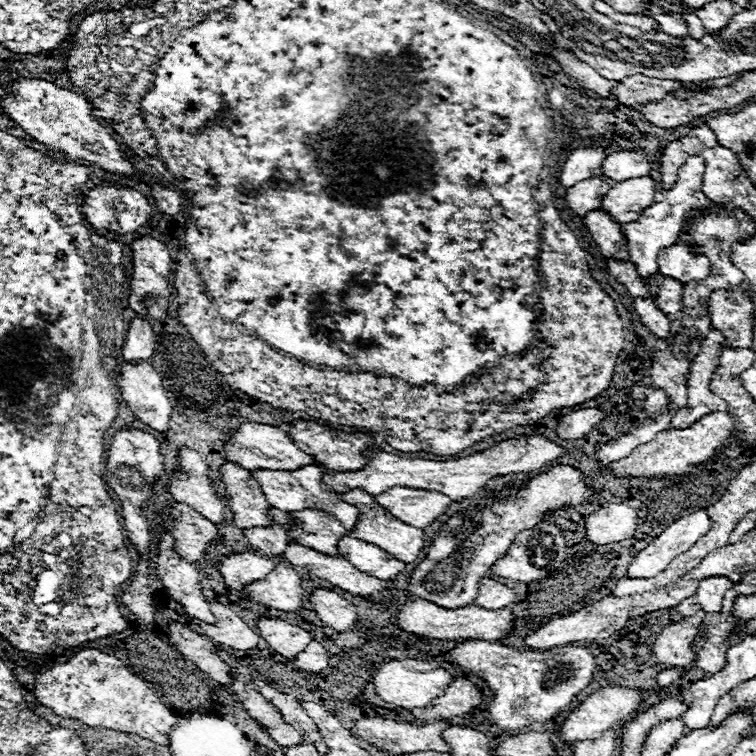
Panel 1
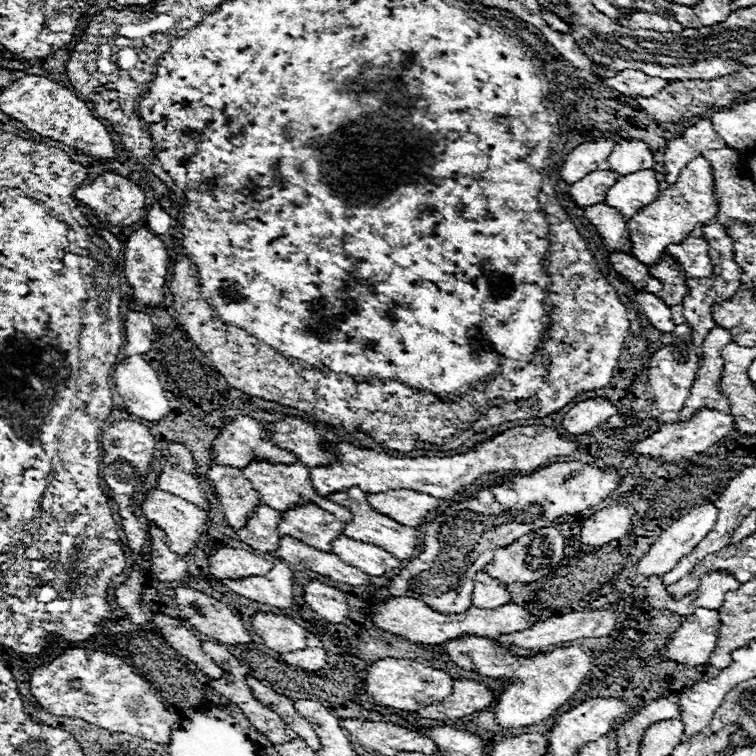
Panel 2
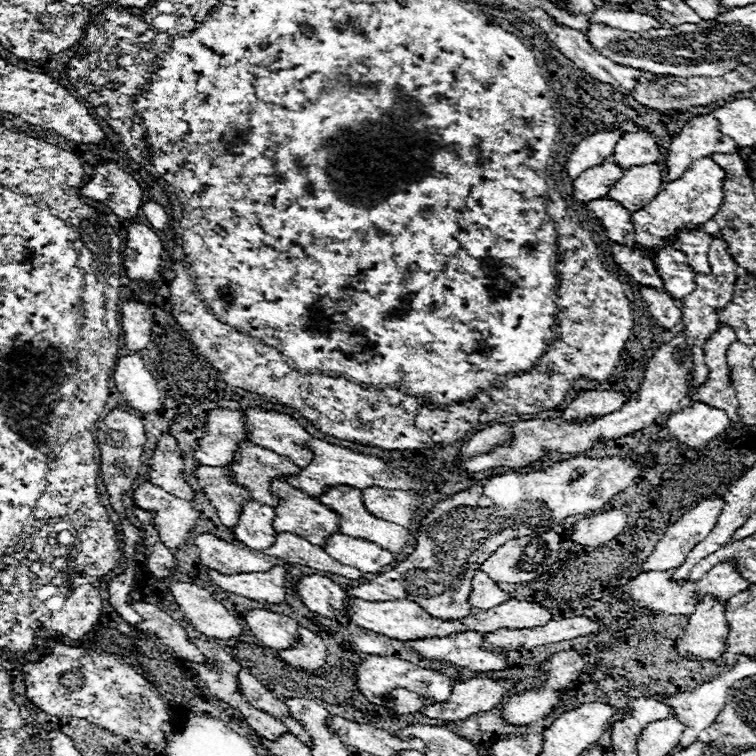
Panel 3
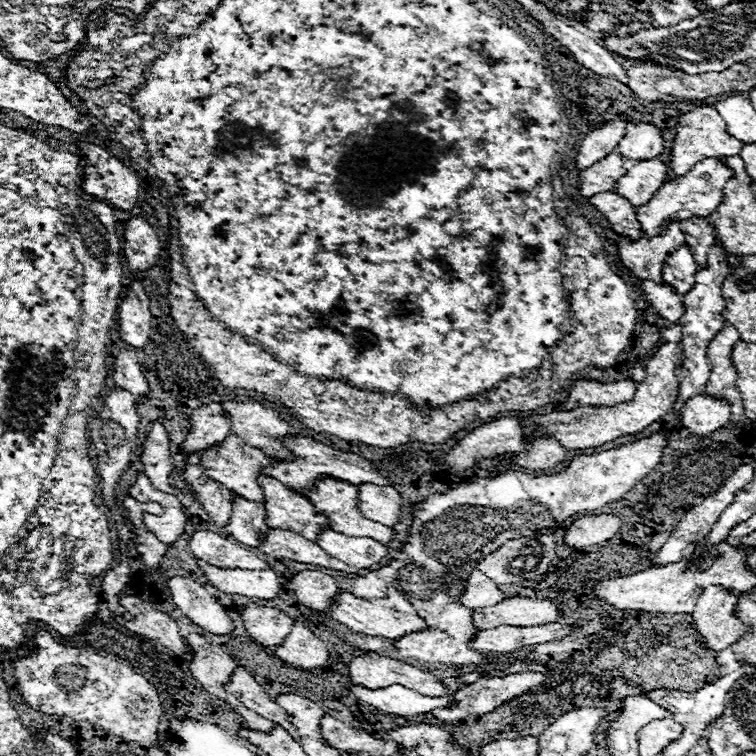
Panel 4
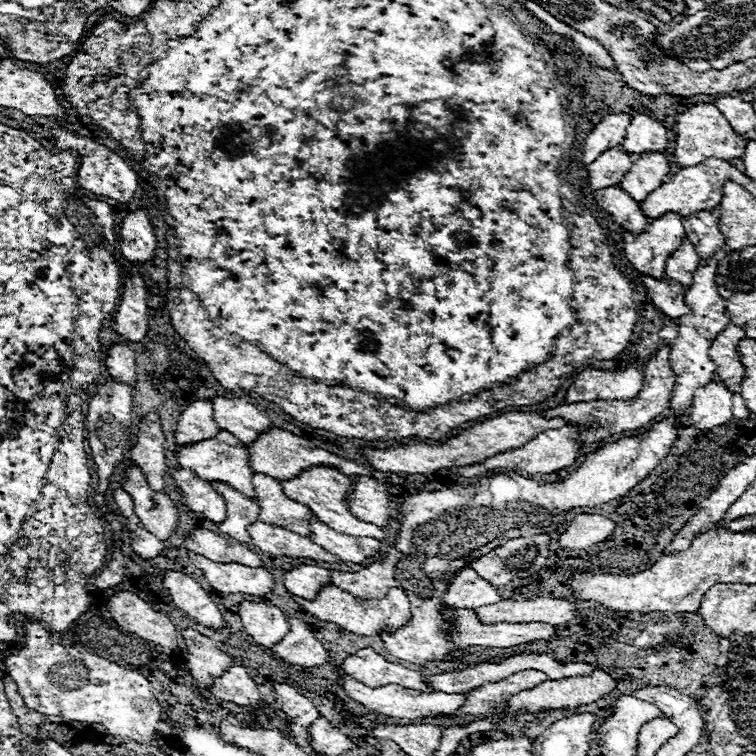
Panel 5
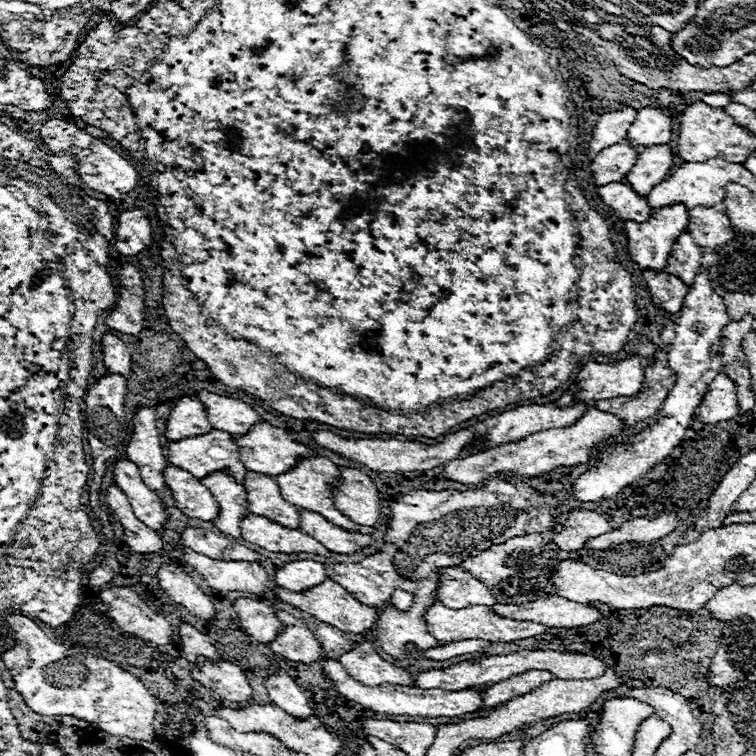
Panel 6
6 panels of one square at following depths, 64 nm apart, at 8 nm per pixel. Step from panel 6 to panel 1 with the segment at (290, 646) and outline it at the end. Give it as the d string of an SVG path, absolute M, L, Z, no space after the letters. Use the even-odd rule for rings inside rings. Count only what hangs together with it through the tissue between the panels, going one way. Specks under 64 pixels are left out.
M312 640L308 648L298 656L294 656L294 660L290 662L306 672L322 672L328 668L328 650L318 640Z

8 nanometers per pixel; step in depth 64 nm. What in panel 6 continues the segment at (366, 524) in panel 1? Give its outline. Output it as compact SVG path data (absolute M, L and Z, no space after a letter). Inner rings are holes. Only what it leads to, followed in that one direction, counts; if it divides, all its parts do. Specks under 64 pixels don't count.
M310 456L310 458L300 458L296 462L296 466L284 474L278 474L276 480L280 484L280 494L284 496L284 500L288 500L290 504L294 506L300 506L300 508L306 508L306 510L314 510L314 512L320 512L322 516L326 516L328 520L332 520L334 524L340 524L344 528L352 528L352 530L360 530L360 532L368 532L372 534L374 528L358 528L352 520L348 520L344 514L340 514L336 508L334 508L334 502L332 502L332 496L328 492L328 484L332 480L336 480L340 474L338 474L338 466L334 462L330 462L328 458L324 456Z

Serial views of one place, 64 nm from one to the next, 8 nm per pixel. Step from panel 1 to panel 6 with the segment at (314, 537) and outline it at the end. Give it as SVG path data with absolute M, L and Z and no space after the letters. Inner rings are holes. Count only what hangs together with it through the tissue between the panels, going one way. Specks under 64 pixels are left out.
M246 472L244 492L248 496L248 508L260 516L268 516L290 528L300 528L300 508L288 504L276 480L260 472Z

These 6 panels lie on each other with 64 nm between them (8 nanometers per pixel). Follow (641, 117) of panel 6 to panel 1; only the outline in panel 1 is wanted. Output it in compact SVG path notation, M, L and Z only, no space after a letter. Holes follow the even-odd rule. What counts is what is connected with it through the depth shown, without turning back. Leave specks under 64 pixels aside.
M618 150L606 156L602 164L602 176L612 178L614 182L646 176L650 174L652 164L646 160L644 152L640 150Z

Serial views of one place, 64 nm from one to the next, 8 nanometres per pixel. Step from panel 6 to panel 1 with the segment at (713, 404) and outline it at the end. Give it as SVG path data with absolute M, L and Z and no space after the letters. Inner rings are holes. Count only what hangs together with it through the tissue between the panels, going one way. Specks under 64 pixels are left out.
M710 412L702 416L700 420L696 420L690 428L684 428L684 430L668 428L656 434L654 440L650 440L648 444L640 444L638 448L634 448L634 452L620 458L612 466L618 474L626 474L626 476L684 474L688 468L708 460L714 454L714 448L718 448L732 434L732 430L734 430L732 418L726 412Z

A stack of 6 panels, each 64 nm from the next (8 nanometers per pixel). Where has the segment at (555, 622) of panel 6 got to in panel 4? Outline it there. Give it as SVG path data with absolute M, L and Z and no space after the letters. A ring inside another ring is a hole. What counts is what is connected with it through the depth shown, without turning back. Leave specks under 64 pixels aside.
M506 598L492 608L478 608L472 614L472 624L478 630L496 626L536 626L558 622L564 614L556 602L544 598Z

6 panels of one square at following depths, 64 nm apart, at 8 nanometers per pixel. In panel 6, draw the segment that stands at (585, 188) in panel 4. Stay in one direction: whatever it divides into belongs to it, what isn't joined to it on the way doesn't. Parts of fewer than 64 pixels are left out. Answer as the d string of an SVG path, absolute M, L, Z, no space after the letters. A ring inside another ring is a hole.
M628 142L614 144L614 146L598 152L590 164L596 184L604 186L604 184L620 182L622 178L626 178L626 174L634 168L634 164L638 160L638 154L640 154L638 148Z

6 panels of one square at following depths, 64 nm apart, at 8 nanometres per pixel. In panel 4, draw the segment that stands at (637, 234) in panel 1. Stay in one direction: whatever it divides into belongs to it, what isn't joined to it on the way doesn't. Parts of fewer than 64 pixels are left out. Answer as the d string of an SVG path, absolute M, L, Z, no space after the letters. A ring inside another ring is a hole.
M702 160L686 174L676 176L670 182L664 182L664 186L644 206L638 208L638 220L642 222L642 232L646 236L656 236L660 232L660 224L672 218L686 220L690 216L702 216L702 218L710 216L722 200L722 188L728 178L734 178L732 168L728 168L720 160Z

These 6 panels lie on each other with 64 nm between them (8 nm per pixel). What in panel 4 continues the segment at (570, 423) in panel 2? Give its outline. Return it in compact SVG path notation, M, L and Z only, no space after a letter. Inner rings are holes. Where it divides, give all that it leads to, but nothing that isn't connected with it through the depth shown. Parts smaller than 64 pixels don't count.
M580 378L570 386L568 398L564 402L564 408L574 408L574 406L612 406L618 402L628 402L632 400L636 392L636 382L634 380L616 380L616 382L598 382L590 378Z

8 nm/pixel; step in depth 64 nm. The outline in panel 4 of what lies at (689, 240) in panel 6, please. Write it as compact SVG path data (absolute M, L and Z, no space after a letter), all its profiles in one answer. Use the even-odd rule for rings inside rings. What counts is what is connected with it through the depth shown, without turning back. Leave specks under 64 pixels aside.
M684 244L676 252L668 254L662 268L662 280L666 284L672 284L680 294L686 294L694 286L694 272L698 270L698 264L690 252L690 248Z

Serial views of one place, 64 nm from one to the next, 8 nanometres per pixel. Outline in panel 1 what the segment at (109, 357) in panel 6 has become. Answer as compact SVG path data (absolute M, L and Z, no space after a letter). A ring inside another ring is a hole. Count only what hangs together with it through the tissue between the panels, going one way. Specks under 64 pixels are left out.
M122 362L116 380L124 402L140 422L160 432L168 430L172 404L162 388L160 374L148 362Z

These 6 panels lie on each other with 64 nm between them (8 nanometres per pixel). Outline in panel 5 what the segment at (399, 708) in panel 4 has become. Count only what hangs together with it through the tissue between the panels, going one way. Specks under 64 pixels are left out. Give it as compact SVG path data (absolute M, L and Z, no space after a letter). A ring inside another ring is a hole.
M336 668L338 676L340 676L340 684L342 690L356 700L358 704L378 712L378 714L386 714L386 716L394 716L394 718L426 718L426 716L440 716L440 714L456 714L464 702L466 702L466 694L446 694L446 692L420 692L420 690L412 690L412 688L404 688L404 686L396 686L396 684L386 684L380 688L368 688L364 684L360 684L358 680L354 680L352 676L348 676L342 668Z

